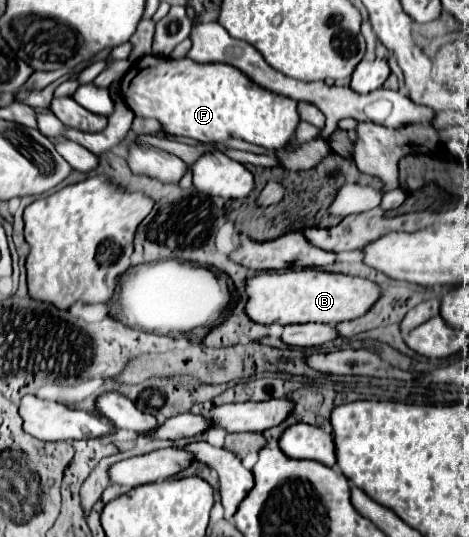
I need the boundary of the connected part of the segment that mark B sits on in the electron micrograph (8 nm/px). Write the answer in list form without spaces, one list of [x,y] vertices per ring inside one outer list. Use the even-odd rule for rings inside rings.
[[[288,270],[288,272],[258,272],[246,280],[246,314],[258,324],[306,324],[326,322],[338,324],[354,320],[368,312],[380,298],[380,286],[366,280],[344,274],[332,274],[324,270]]]

